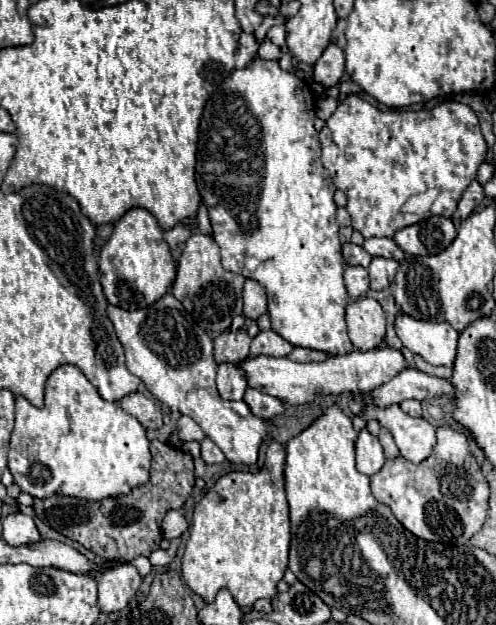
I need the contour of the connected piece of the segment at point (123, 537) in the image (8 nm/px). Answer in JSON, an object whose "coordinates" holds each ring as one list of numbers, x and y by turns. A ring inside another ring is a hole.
{"coordinates":[[159,440,151,442,151,478,149,482,133,488,125,496,105,498,101,502,87,502,69,496,49,496,37,498,33,510,37,518,49,524,63,536,83,544,93,554,107,560,131,562,137,556,149,556,163,538,161,520,171,508,181,508,193,490,193,458,169,444]]}

